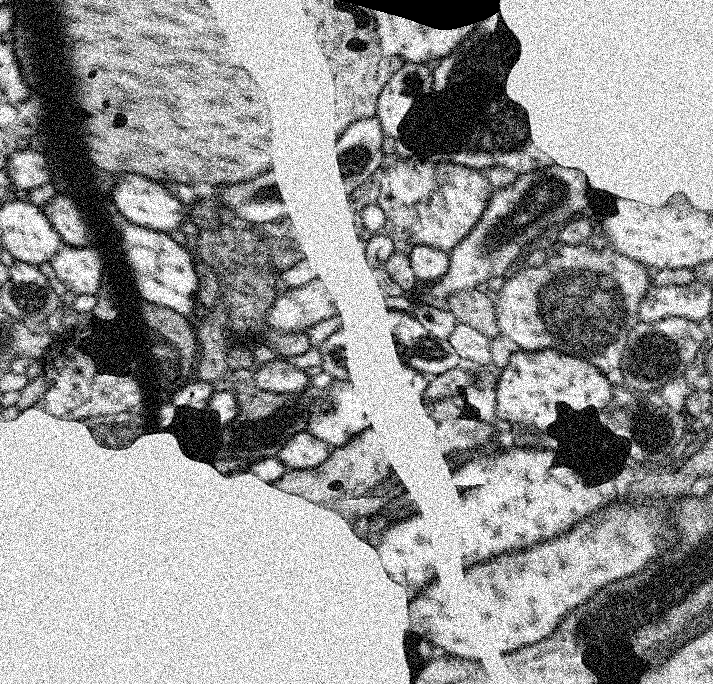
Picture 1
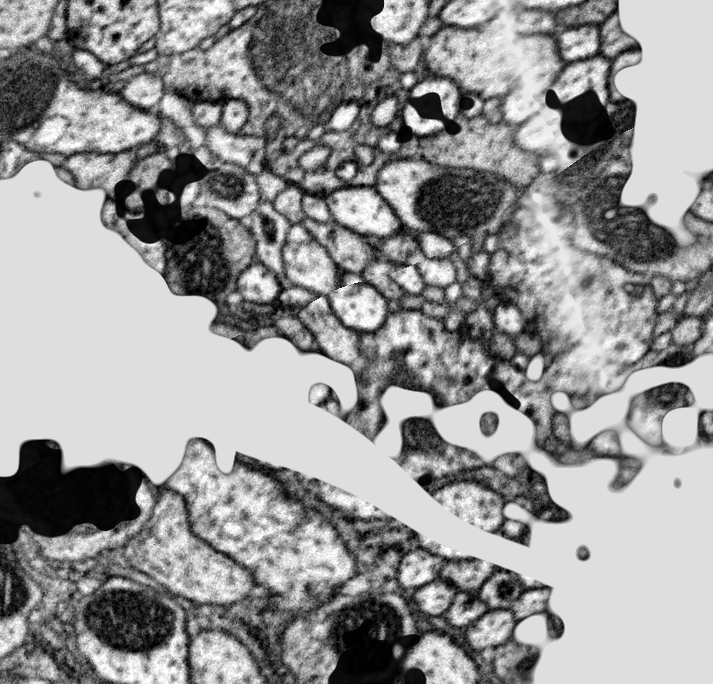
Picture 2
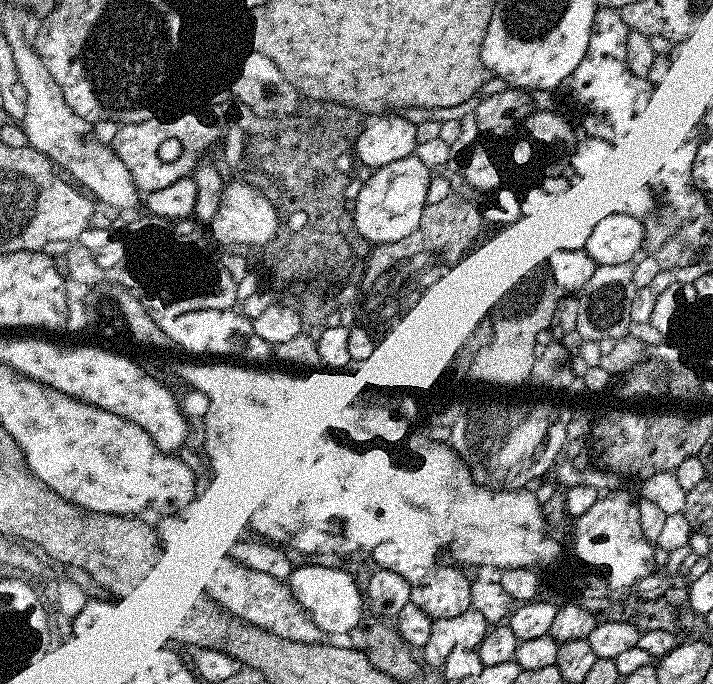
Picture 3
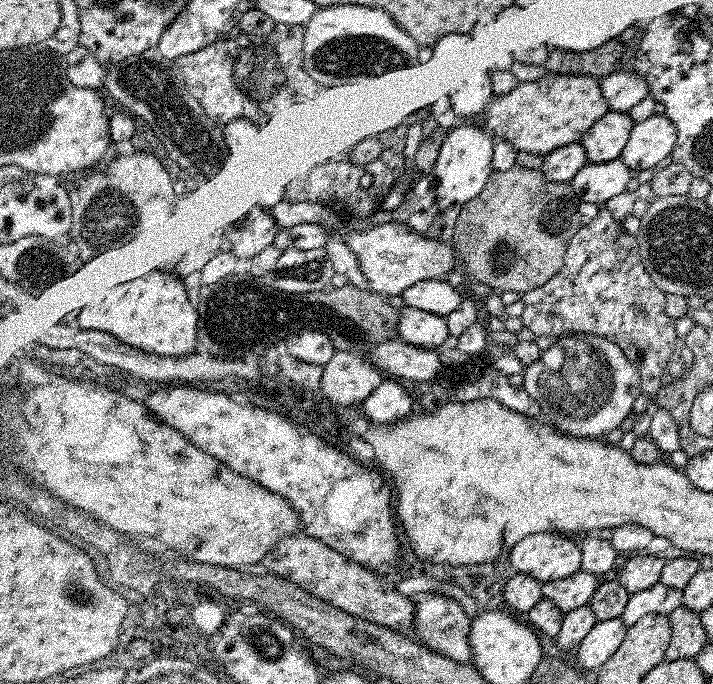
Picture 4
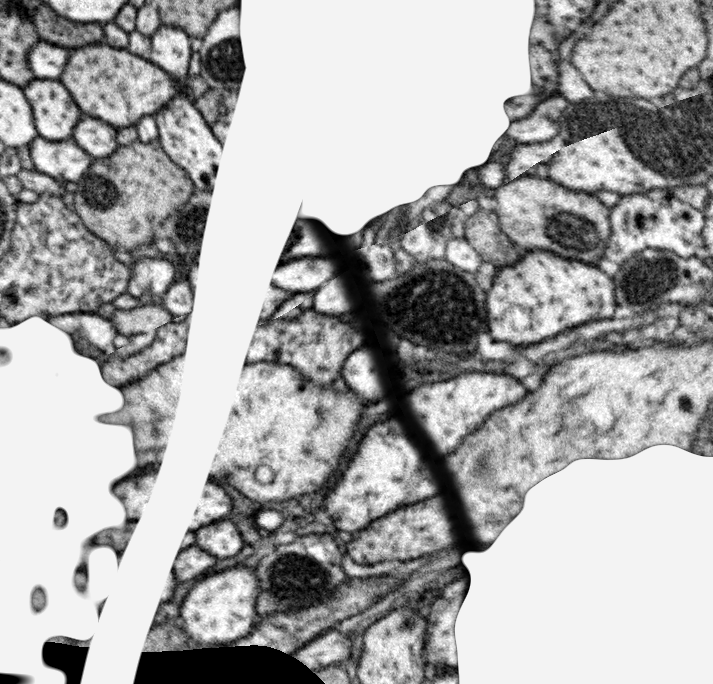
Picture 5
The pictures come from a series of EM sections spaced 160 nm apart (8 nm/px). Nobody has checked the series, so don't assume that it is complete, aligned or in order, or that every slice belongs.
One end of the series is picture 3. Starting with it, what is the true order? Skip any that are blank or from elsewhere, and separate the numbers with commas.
3, 1, 4, 5, 2

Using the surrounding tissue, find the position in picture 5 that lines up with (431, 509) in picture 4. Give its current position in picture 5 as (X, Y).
(315, 459)

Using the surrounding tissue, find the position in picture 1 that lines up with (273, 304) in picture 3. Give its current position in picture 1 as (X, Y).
(292, 367)

